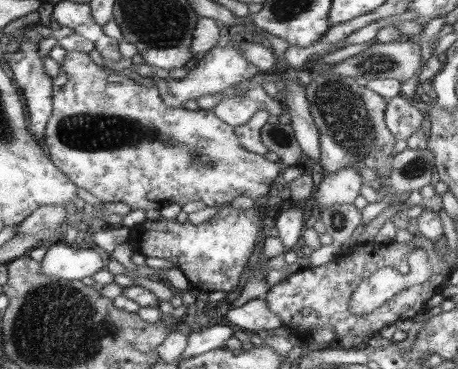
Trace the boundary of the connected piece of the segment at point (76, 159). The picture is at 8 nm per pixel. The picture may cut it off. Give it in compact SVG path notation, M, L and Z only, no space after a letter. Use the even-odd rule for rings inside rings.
M67 51L65 59L61 61L60 70L67 75L67 82L61 86L61 89L57 91L57 94L53 96L53 112L52 118L48 122L47 129L45 130L42 140L47 146L49 154L53 154L53 162L57 167L60 167L61 171L69 176L69 179L73 181L77 187L81 187L86 191L105 203L123 202L132 210L145 209L147 210L159 210L164 204L177 203L181 207L190 201L203 201L207 207L219 208L221 205L225 205L233 201L233 198L239 198L241 196L247 196L253 200L265 199L267 193L275 186L280 176L281 164L277 161L272 162L263 155L255 154L255 152L249 152L247 148L241 146L239 142L239 136L235 134L233 126L229 126L226 122L223 122L220 118L217 118L216 114L213 114L212 110L201 109L189 110L183 107L169 107L164 102L163 96L157 88L147 88L145 85L127 78L127 76L121 76L121 74L107 72L103 67L99 67L92 59L91 54L84 51Z

